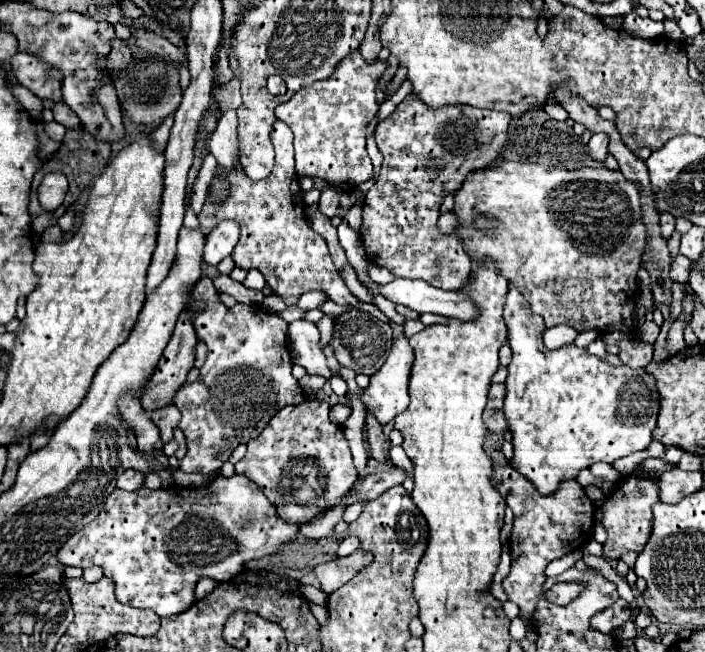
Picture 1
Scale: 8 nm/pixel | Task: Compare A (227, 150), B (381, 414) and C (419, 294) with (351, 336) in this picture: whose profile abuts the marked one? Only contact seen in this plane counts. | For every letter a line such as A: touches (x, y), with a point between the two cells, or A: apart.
A: apart
B: touches (385, 361)
C: apart

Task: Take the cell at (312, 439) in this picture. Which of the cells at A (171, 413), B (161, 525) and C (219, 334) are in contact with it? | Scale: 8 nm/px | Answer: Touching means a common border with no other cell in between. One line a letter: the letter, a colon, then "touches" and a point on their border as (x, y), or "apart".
A: apart
B: touches (267, 499)
C: touches (273, 415)

